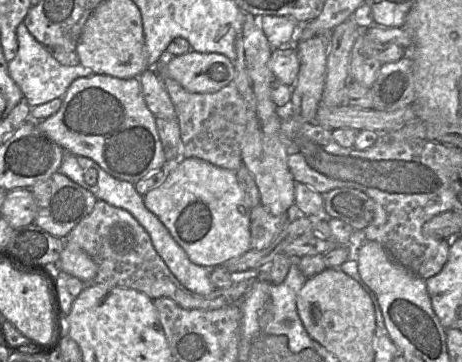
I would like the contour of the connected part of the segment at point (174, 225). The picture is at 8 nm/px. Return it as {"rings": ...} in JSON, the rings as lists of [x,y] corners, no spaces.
{"rings":[[[196,157],[180,158],[168,168],[164,182],[148,191],[143,199],[146,208],[160,219],[197,265],[213,268],[251,249],[252,208],[247,205],[235,171]]]}

